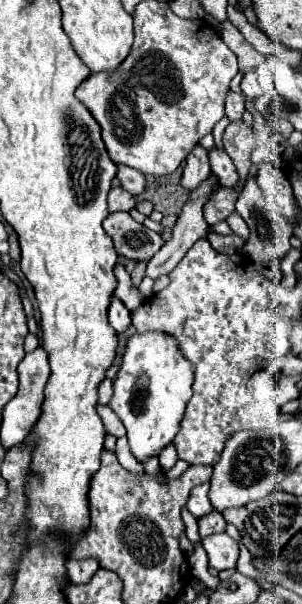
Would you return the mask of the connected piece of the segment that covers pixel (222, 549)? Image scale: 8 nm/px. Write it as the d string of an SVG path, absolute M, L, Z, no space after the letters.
M212 534L210 538L202 540L202 546L208 552L210 566L216 568L218 572L236 568L240 550L238 550L238 542L228 534Z

